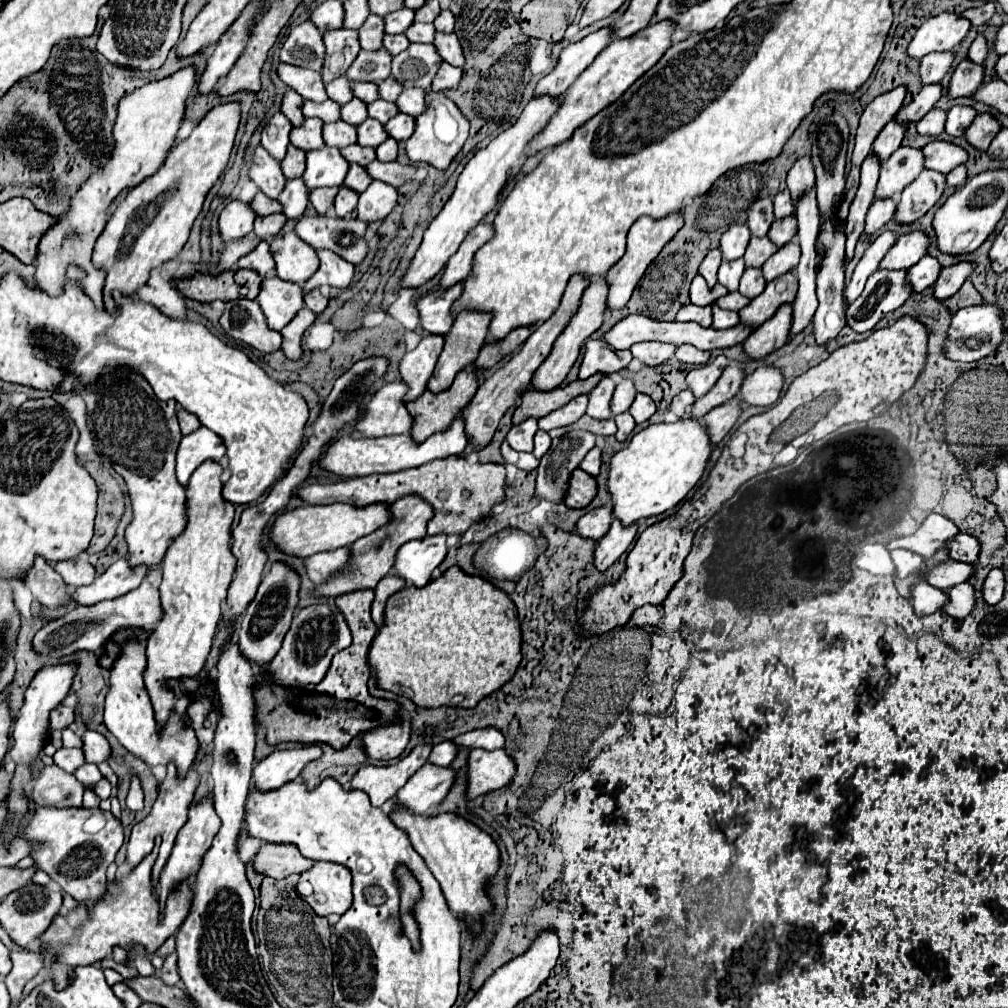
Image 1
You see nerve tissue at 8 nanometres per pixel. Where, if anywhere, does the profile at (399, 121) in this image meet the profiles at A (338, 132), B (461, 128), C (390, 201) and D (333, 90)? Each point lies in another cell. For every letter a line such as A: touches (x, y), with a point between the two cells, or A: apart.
A: apart
B: touches (413, 131)
C: apart
D: apart

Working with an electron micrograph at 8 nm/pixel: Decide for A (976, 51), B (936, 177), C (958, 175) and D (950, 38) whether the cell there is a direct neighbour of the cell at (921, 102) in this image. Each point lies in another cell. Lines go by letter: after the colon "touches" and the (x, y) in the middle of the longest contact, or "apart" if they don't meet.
A: apart
B: apart
C: apart
D: apart

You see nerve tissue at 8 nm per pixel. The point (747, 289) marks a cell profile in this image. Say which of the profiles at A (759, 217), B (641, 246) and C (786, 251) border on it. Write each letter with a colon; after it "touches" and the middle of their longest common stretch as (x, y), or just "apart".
A: apart
B: apart
C: touches (763, 276)

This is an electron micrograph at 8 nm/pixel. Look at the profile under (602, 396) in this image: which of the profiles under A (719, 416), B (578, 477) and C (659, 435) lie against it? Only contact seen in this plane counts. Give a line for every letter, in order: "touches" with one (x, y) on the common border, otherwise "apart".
A: apart
B: apart
C: apart

